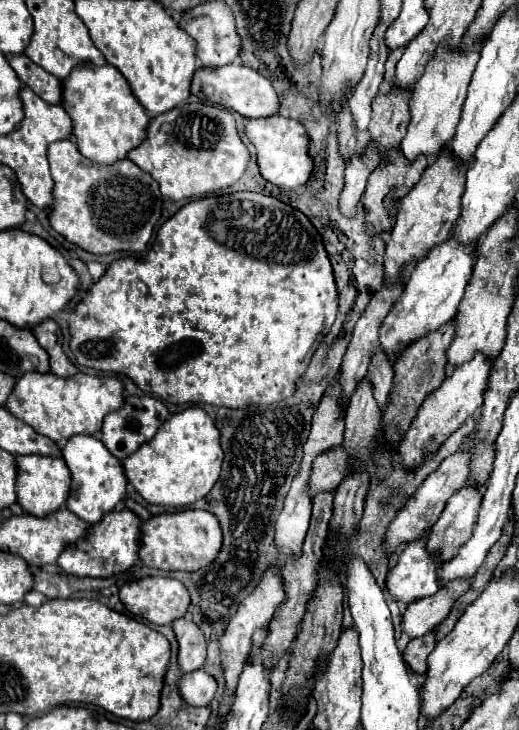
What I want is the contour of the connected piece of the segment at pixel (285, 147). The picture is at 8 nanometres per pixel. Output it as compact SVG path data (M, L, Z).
M282 114L256 118L246 124L246 134L258 150L258 166L268 182L280 188L298 188L312 180L314 158L308 152L308 132L304 130L304 126L300 126L300 122L296 122L294 118L284 118Z

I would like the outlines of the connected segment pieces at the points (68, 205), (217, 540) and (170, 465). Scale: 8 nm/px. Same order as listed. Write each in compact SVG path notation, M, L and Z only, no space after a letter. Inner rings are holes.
M72 140L54 142L48 148L48 160L56 184L56 200L50 210L50 222L56 232L92 254L142 252L148 246L162 214L160 186L156 186L150 174L144 174L128 158L112 166L88 162Z
M184 510L174 514L160 514L142 524L140 560L158 570L200 570L220 554L222 530L216 516L206 510Z
M186 408L174 414L160 426L152 442L146 442L130 458L122 462L128 482L150 504L162 506L188 506L202 500L208 490L218 482L224 462L224 450L220 446L220 430L214 420L202 408Z

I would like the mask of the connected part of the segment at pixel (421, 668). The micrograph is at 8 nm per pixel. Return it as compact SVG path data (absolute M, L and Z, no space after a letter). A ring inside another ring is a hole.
M432 630L430 634L424 634L424 636L420 636L420 638L410 640L408 646L406 646L406 650L402 652L406 664L408 664L414 672L426 674L426 670L428 670L426 658L428 658L428 654L434 650L434 646L436 646L436 632L434 632L434 630Z

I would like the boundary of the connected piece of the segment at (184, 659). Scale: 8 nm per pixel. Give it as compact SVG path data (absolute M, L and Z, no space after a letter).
M180 618L172 624L180 652L178 652L178 664L184 672L194 672L204 666L206 662L206 638L200 634L200 628L190 618Z

